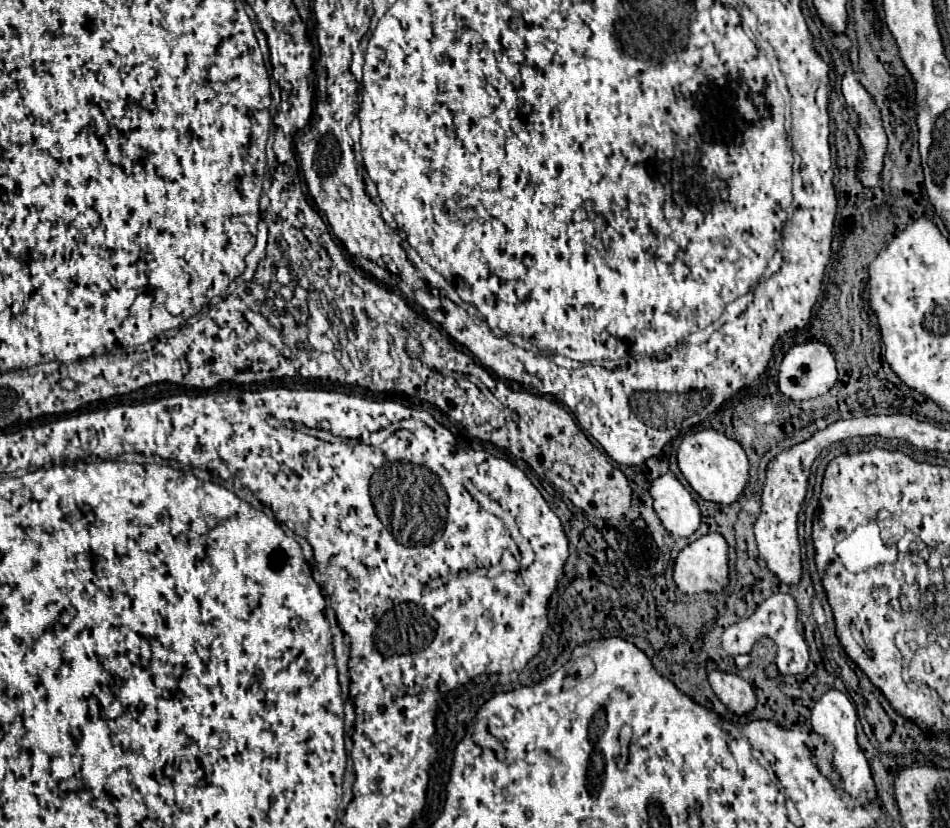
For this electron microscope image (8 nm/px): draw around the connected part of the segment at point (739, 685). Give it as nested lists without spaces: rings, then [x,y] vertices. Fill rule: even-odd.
[[[710,662],[708,664],[708,680],[718,696],[718,700],[726,706],[728,712],[736,716],[744,716],[756,708],[756,694],[754,688],[740,676],[720,672],[716,666]]]

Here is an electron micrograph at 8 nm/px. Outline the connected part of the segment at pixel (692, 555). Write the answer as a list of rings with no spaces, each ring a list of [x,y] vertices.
[[[706,534],[696,542],[688,544],[676,558],[674,564],[674,582],[684,594],[698,594],[698,592],[722,592],[730,578],[728,578],[728,542],[722,534]]]

